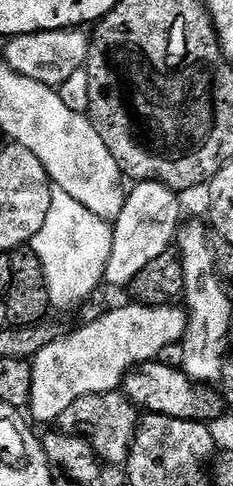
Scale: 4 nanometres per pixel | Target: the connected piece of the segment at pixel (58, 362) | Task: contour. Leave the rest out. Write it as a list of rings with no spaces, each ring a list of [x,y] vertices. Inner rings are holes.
[[[131,305],[132,307],[116,307],[113,311],[105,313],[101,319],[72,331],[69,335],[61,334],[50,345],[46,345],[31,360],[34,373],[34,385],[30,389],[30,401],[28,407],[32,411],[31,418],[40,423],[55,424],[78,397],[97,395],[107,391],[115,391],[123,384],[124,374],[131,367],[139,363],[151,363],[156,355],[166,345],[174,345],[181,342],[184,330],[188,327],[188,313],[183,306],[169,305],[166,307],[145,307],[143,305]]]

